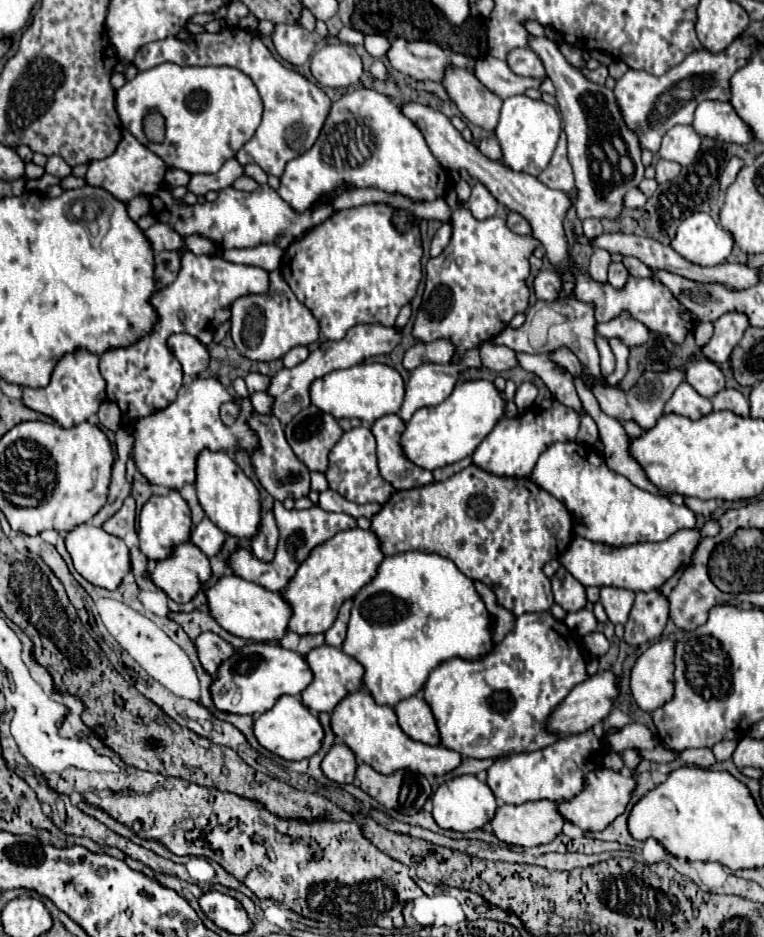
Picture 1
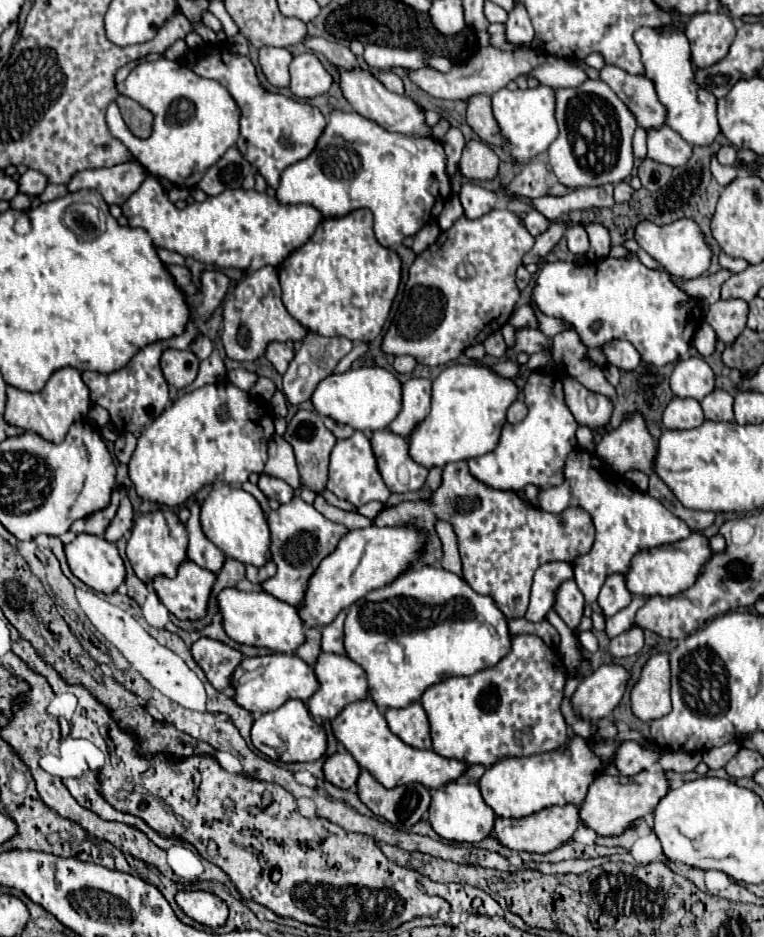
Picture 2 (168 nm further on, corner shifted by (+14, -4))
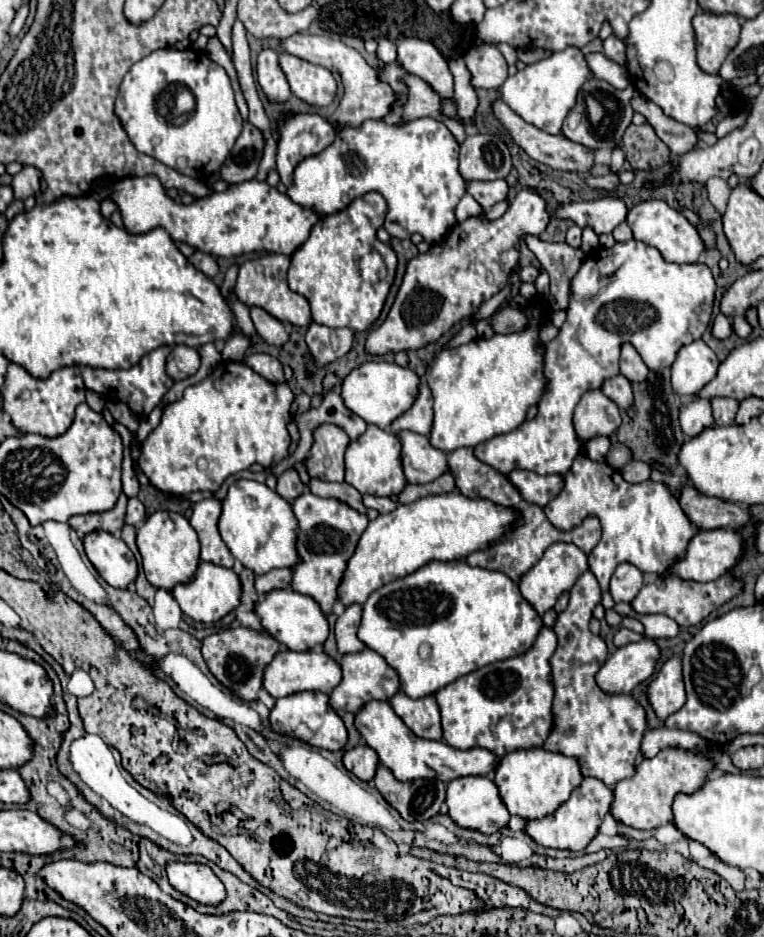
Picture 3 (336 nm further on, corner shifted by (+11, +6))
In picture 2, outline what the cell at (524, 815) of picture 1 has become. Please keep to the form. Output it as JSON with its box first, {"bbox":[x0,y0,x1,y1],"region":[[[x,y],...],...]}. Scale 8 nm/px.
{"bbox":[494,804,582,854],"region":[[[566,804],[566,806],[550,806],[544,808],[532,816],[514,820],[514,818],[496,818],[496,826],[494,826],[494,834],[496,838],[512,848],[512,850],[524,850],[524,852],[538,852],[538,854],[546,854],[552,852],[556,848],[560,848],[562,844],[570,842],[574,832],[582,826],[580,820],[580,806],[576,804]]]}

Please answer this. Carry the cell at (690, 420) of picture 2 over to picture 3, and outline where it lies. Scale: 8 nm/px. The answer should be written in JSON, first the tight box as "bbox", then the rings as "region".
{"bbox":[679,396,713,436],"region":[[[693,396],[687,404],[679,408],[679,424],[685,436],[695,436],[701,432],[701,428],[713,426],[713,416],[711,416],[711,404],[707,398]]]}

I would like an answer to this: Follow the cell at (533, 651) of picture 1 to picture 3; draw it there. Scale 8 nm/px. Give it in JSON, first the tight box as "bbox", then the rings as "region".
{"bbox":[435,628,555,756],"region":[[[541,628],[533,646],[525,654],[487,664],[437,690],[435,700],[441,710],[443,740],[459,750],[479,746],[495,756],[543,746],[555,724],[555,688],[551,674],[551,656],[555,648],[555,632],[551,628]]]}

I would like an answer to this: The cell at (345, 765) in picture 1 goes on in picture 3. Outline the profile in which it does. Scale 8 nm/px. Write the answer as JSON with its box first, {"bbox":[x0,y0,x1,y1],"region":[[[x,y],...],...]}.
{"bbox":[343,744,377,780],"region":[[[357,744],[343,754],[343,766],[353,772],[359,780],[371,780],[377,768],[377,754],[367,744]]]}

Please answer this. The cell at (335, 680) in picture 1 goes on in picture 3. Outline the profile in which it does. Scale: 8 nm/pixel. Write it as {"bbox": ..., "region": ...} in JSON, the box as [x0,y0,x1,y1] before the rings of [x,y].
{"bbox":[329,648,399,712],"region":[[[365,648],[361,652],[353,654],[343,654],[339,660],[343,678],[341,682],[331,690],[329,694],[329,706],[333,710],[347,710],[347,712],[357,712],[365,702],[369,700],[389,700],[397,690],[399,690],[399,678],[395,670],[387,666],[387,662],[373,650]]]}

